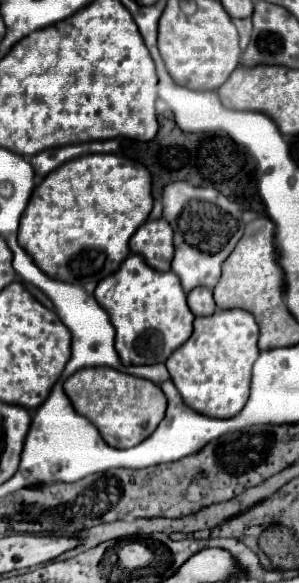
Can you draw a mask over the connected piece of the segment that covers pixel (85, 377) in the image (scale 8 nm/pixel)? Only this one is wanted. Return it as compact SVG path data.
M88 367L76 371L64 381L64 391L74 409L90 419L98 427L102 439L114 449L130 449L142 443L166 415L166 397L158 385L108 367Z

